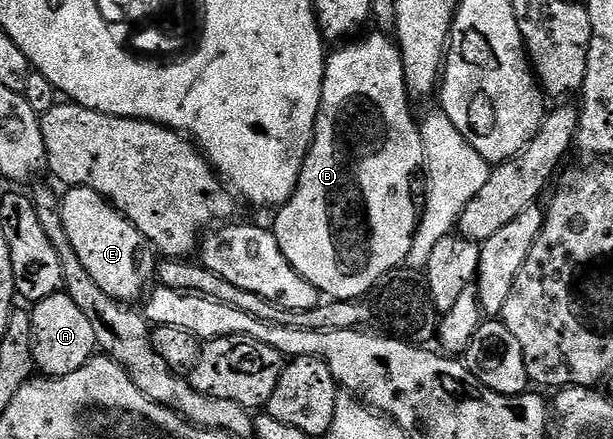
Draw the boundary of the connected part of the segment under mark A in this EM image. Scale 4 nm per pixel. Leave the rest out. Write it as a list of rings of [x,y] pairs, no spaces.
[[[65,292],[49,296],[45,300],[34,303],[30,307],[33,324],[33,356],[35,369],[44,378],[60,378],[69,376],[69,372],[77,372],[89,359],[96,357],[97,347],[93,336],[93,324],[89,324],[89,316],[73,304],[73,300]]]

